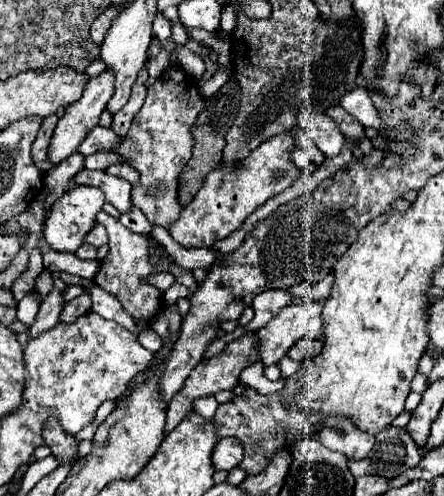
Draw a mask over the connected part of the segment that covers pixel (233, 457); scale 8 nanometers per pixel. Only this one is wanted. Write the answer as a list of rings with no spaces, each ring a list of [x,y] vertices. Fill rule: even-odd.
[[[225,437],[225,439],[217,441],[211,457],[213,457],[213,467],[217,471],[221,471],[221,469],[229,471],[229,469],[233,469],[233,467],[237,467],[241,463],[243,447],[241,447],[241,443],[237,439]]]

